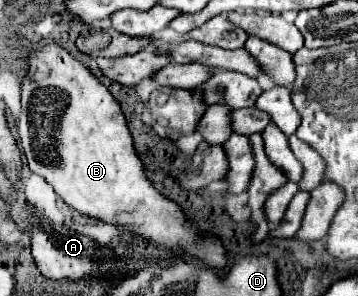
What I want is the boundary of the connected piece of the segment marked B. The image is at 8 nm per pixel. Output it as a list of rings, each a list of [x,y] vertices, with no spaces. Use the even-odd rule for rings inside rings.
[[[48,43],[28,55],[28,71],[22,79],[22,109],[18,117],[18,135],[20,149],[26,155],[30,171],[42,175],[54,187],[54,191],[76,211],[102,219],[106,223],[126,225],[138,235],[154,239],[156,243],[166,247],[186,245],[188,253],[202,257],[210,267],[224,267],[224,249],[210,239],[200,241],[194,229],[184,225],[184,215],[180,207],[160,195],[146,179],[142,161],[134,151],[126,119],[116,99],[98,81],[98,77],[90,73],[84,63],[80,63],[58,43]]]

